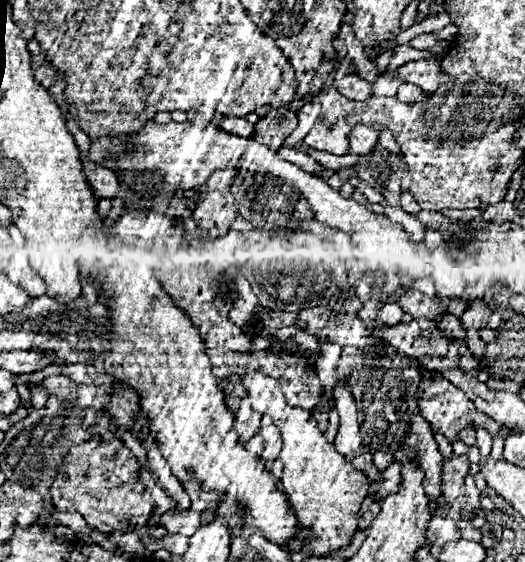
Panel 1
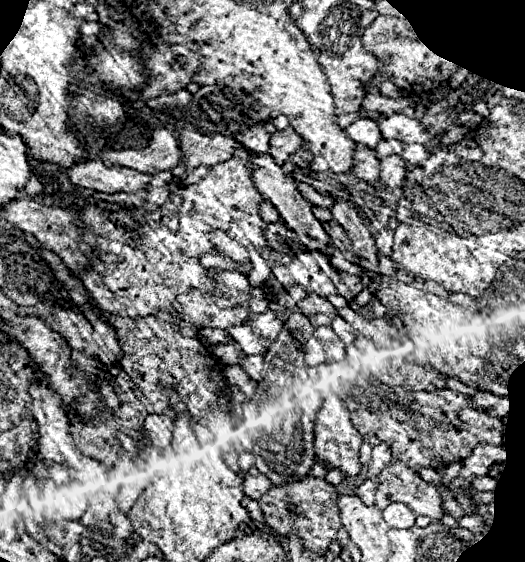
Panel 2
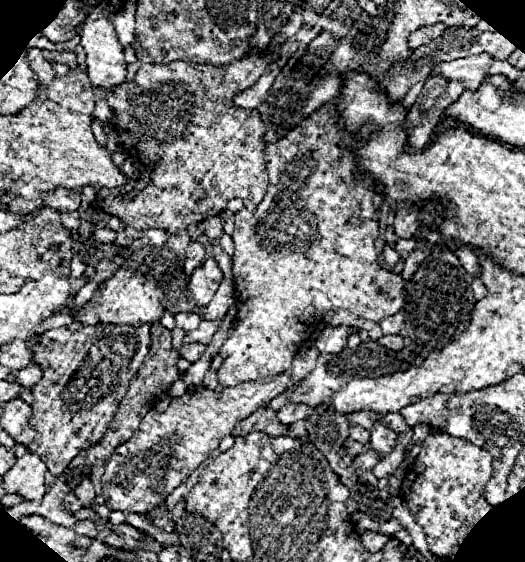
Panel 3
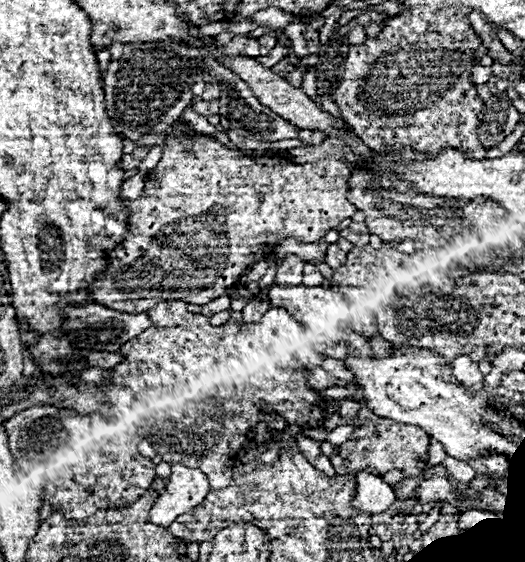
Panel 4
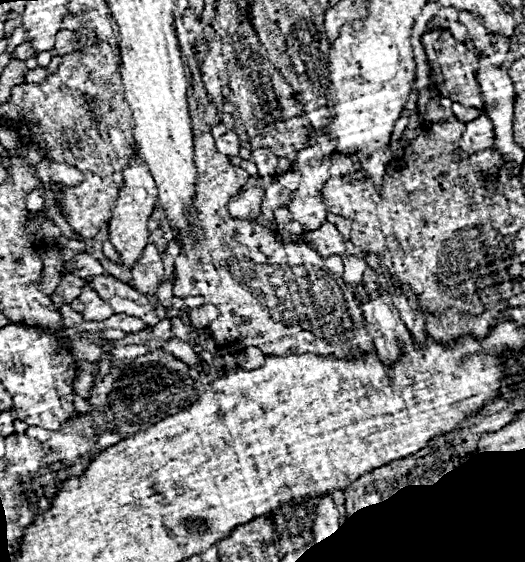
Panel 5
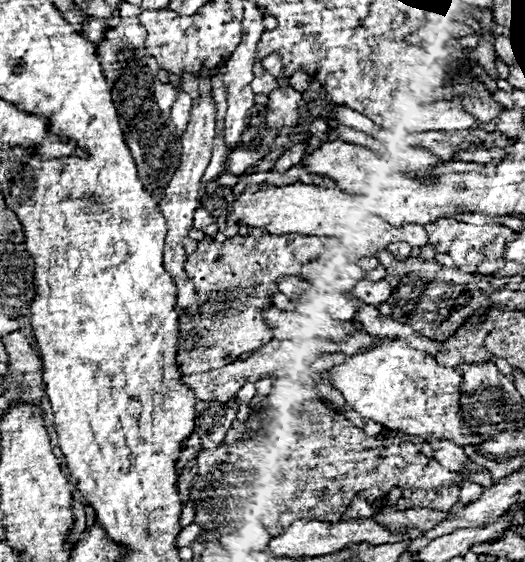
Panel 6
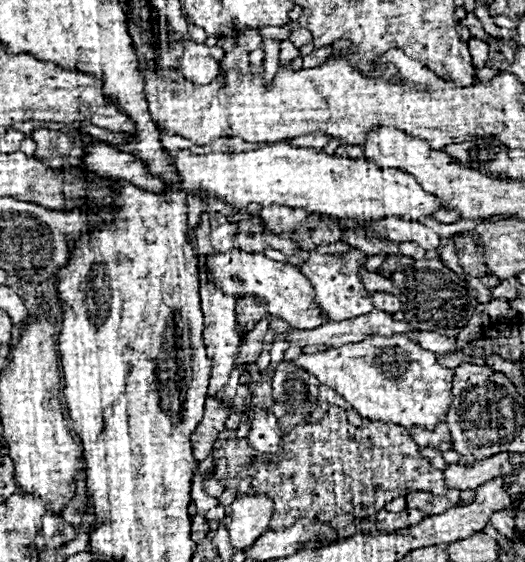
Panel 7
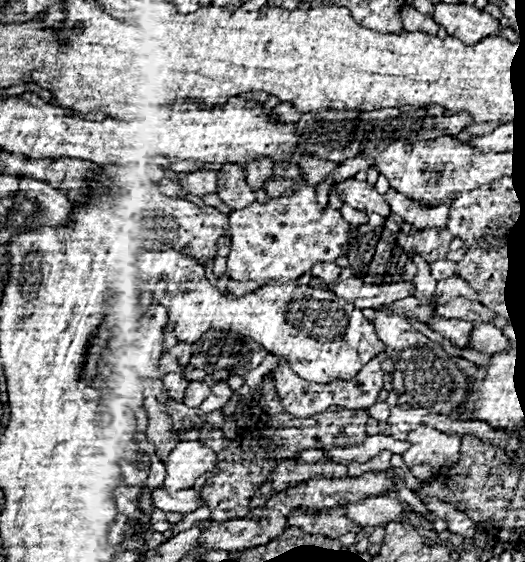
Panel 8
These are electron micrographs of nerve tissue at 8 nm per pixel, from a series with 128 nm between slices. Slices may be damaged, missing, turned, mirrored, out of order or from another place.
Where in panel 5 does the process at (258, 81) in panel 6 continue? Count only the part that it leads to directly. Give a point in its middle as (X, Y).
(70, 287)

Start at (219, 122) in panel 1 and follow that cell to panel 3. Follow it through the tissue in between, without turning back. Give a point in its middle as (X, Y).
(394, 324)

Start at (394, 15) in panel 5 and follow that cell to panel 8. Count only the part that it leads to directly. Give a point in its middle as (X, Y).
(325, 338)

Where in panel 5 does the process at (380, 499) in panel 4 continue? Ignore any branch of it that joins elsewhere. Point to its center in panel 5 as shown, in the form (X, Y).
(497, 91)

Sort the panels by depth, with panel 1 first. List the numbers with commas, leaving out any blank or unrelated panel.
1, 2, 3, 4, 5, 6, 7, 8

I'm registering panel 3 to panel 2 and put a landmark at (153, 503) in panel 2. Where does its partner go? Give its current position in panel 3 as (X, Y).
(73, 113)

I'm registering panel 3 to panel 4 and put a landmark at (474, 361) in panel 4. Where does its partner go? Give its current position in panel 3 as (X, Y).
(28, 375)

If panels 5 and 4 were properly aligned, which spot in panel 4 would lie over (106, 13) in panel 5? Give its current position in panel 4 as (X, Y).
(516, 146)

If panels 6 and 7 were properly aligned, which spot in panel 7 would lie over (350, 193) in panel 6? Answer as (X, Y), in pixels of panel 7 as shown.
(372, 175)

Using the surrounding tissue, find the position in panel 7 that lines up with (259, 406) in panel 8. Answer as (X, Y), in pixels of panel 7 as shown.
(326, 446)

